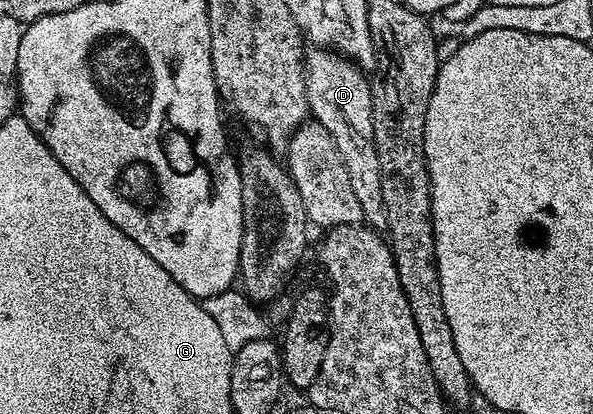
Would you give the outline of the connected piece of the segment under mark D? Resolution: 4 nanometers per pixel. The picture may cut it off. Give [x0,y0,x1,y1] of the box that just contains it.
[304,50,386,229]

